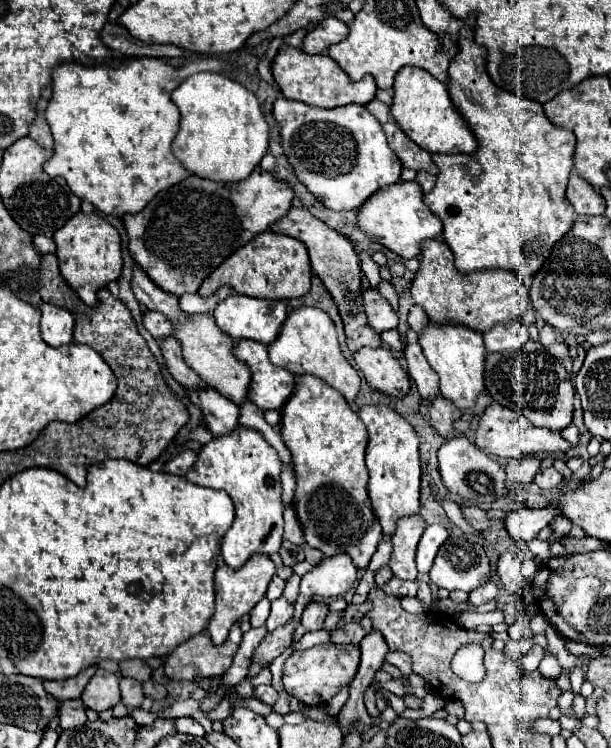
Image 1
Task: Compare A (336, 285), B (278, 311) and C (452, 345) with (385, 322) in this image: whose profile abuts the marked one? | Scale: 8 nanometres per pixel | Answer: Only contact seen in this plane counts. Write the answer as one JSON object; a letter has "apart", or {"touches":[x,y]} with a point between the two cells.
{"A":{"touches":[367,315]},"B":"apart","C":"apart"}

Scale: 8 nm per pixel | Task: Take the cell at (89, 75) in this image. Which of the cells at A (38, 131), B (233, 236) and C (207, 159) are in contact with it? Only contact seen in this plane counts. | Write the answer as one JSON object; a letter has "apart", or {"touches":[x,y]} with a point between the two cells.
{"A":{"touches":[49,125]},"B":{"touches":[155,196]},"C":{"touches":[179,114]}}

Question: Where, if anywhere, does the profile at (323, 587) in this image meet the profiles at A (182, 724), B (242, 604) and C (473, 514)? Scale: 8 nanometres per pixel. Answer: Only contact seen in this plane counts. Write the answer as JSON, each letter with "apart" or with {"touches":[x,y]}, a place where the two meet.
{"A":"apart","B":"apart","C":"apart"}

